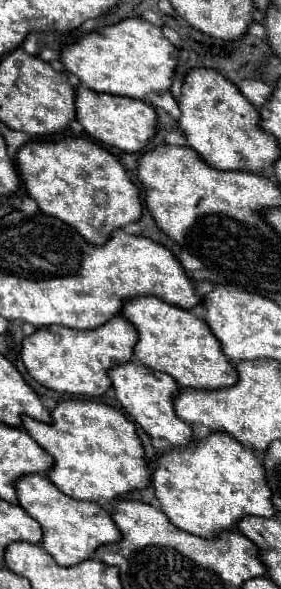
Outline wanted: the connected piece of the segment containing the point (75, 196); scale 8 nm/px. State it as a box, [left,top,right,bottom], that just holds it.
[18,139,142,245]

